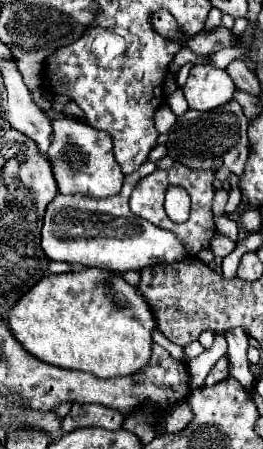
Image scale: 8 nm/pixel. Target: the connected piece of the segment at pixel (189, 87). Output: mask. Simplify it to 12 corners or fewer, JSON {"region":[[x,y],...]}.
{"region":[[194,65],[182,85],[190,109],[228,103],[230,75],[214,65]]}

